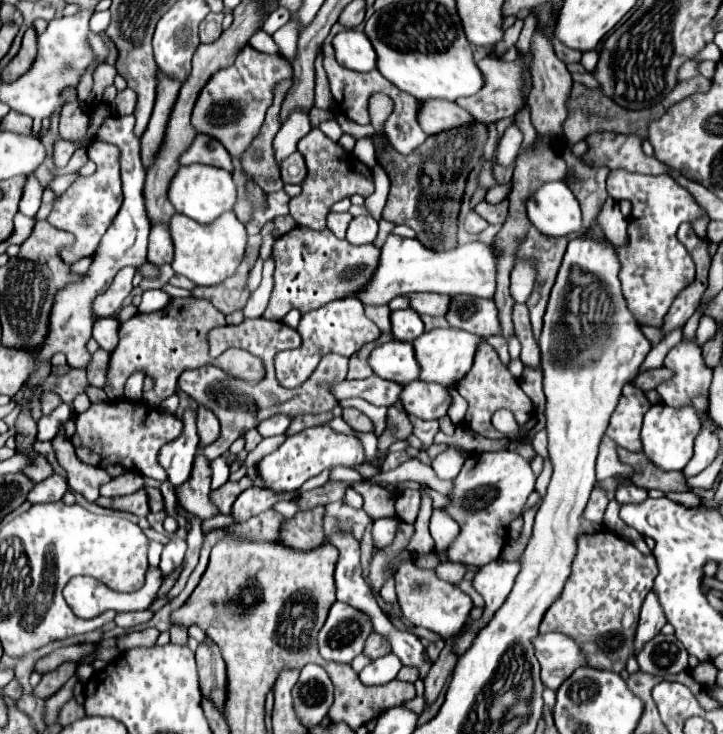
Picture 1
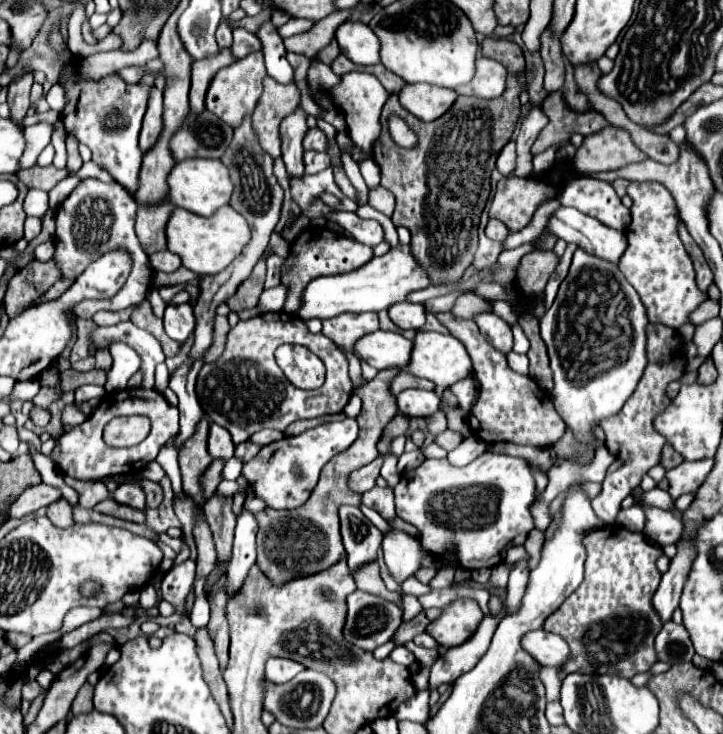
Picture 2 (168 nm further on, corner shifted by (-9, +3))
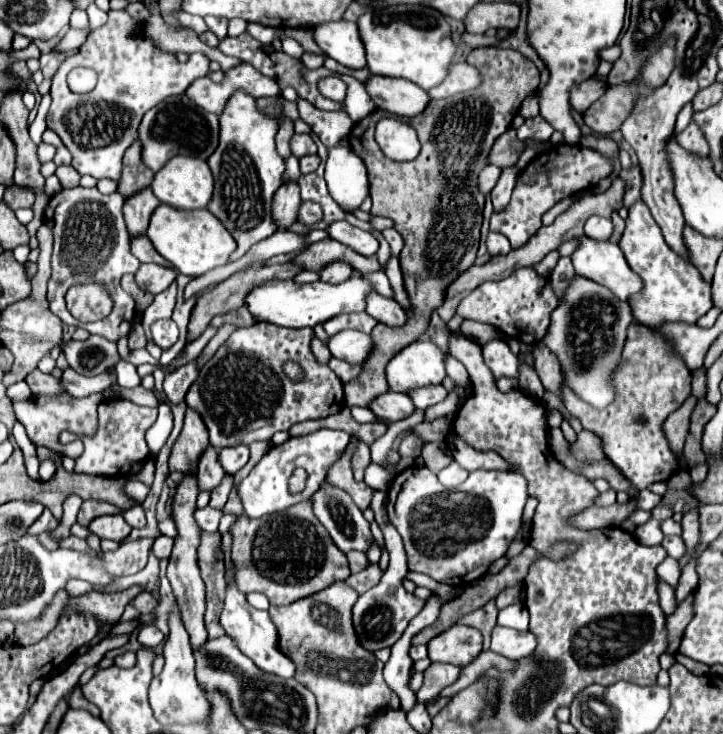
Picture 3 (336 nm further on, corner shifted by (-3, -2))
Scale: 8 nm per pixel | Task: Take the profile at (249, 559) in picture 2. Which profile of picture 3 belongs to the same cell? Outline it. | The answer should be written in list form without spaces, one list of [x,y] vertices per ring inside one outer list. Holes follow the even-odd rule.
[[[235,582],[227,590],[227,598],[225,598],[225,606],[223,606],[219,624],[223,626],[225,634],[235,640],[237,648],[245,656],[249,656],[261,670],[265,670],[269,674],[277,674],[281,678],[291,678],[295,674],[295,664],[277,648],[277,628],[271,622],[269,614],[263,612],[263,610],[255,610],[253,606],[249,606],[247,600],[245,600],[245,594],[241,594],[237,590]]]

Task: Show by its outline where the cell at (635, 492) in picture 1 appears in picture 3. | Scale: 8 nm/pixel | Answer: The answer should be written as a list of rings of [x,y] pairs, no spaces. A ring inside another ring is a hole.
[[[665,536],[661,546],[667,550],[667,554],[675,560],[681,560],[681,556],[685,556],[685,544],[681,540],[681,536]]]

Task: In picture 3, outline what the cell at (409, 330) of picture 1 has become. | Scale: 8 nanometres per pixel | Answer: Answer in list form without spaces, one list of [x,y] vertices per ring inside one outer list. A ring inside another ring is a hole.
[[[373,292],[373,296],[369,296],[369,300],[365,300],[365,302],[367,302],[365,312],[383,324],[403,326],[407,320],[405,310],[393,298],[385,298],[385,296]]]

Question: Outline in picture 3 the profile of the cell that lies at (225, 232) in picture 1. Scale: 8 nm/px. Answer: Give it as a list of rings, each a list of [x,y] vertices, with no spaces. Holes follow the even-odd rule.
[[[159,204],[151,216],[147,236],[157,252],[169,260],[177,272],[193,278],[227,264],[231,252],[237,248],[233,236],[225,232],[225,226],[221,226],[219,220],[205,208],[201,212],[177,212],[177,208]]]

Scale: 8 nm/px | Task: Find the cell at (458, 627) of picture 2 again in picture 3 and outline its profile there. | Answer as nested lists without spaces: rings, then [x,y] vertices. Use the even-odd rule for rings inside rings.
[[[455,624],[449,632],[435,636],[429,642],[429,660],[455,664],[459,668],[473,662],[481,652],[481,634],[475,628]]]

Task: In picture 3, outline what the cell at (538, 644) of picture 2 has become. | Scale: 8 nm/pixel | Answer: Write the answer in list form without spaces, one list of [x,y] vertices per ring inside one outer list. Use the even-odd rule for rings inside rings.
[[[495,626],[491,632],[491,650],[509,660],[531,656],[535,646],[537,646],[537,640],[533,638],[531,632],[519,632],[505,626]]]

